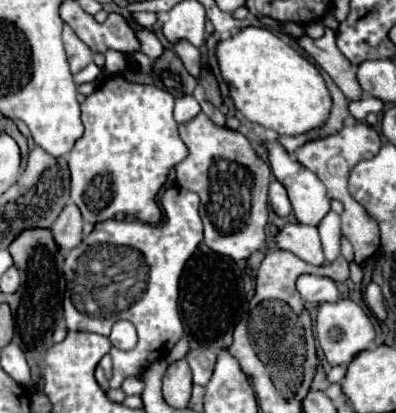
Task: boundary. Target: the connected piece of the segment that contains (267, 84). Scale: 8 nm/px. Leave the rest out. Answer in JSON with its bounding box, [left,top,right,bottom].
[215,26,331,136]

